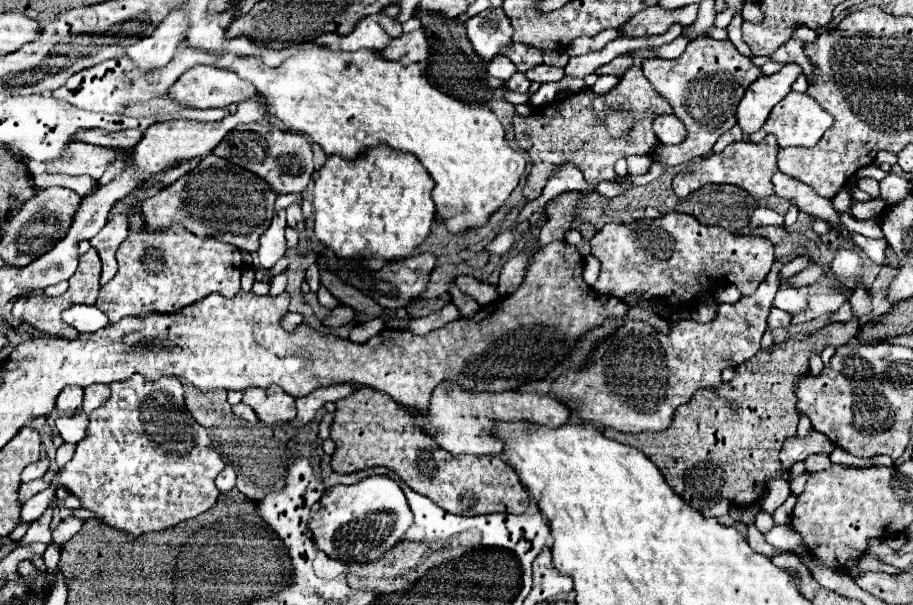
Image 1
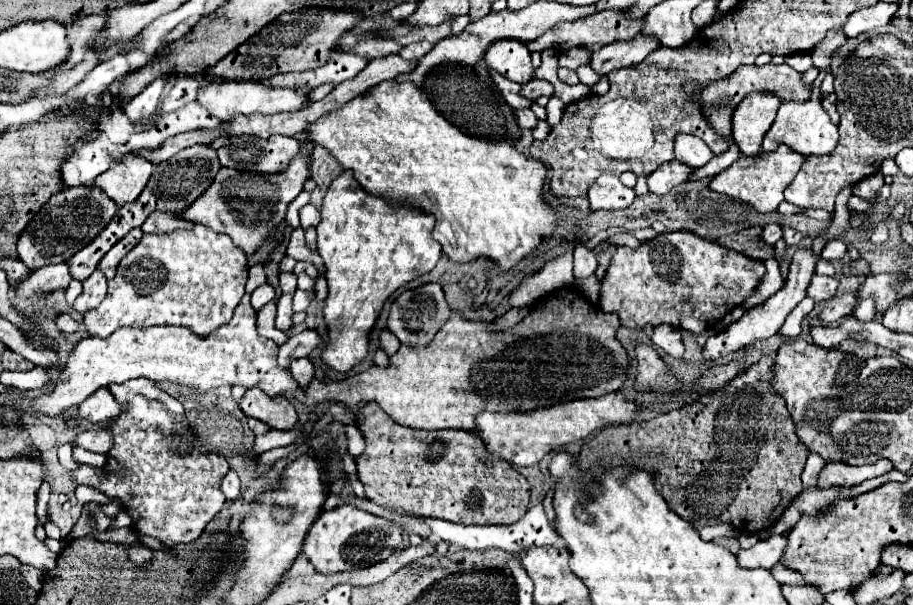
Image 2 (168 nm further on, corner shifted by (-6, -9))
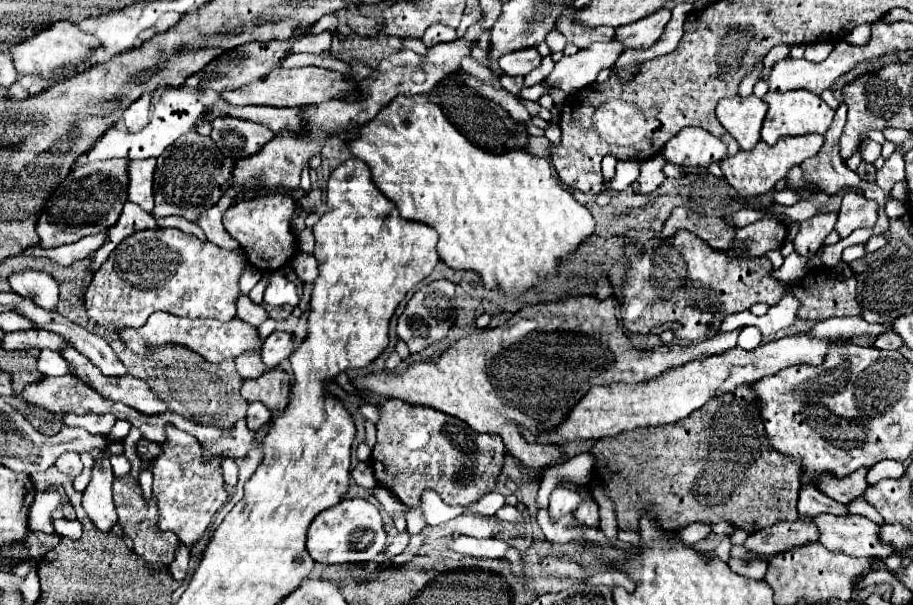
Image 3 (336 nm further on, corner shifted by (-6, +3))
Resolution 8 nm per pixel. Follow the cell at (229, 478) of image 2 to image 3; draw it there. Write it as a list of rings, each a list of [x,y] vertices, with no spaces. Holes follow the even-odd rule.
[[[224,459],[222,461],[222,471],[224,471],[224,481],[228,487],[236,487],[238,481],[238,465],[234,463],[234,459]]]

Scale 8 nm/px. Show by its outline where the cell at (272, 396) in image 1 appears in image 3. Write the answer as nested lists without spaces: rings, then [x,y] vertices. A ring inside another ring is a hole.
[[[276,367],[276,369],[264,371],[258,379],[246,379],[242,383],[240,393],[248,403],[260,401],[272,413],[284,411],[290,403],[290,377],[284,369]]]

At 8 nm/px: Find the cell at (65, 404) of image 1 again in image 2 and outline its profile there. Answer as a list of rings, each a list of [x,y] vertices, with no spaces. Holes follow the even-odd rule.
[[[102,387],[98,389],[94,395],[90,395],[88,399],[84,399],[80,403],[80,411],[78,411],[78,417],[82,419],[88,419],[92,423],[98,423],[98,421],[108,421],[108,419],[116,419],[122,411],[126,411],[126,407],[122,407],[114,395]]]

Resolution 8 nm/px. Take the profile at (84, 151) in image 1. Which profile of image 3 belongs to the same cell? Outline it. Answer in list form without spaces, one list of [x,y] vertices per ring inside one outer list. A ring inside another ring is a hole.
[[[142,159],[128,163],[128,199],[140,205],[144,211],[152,211],[152,173],[156,167],[156,159]]]

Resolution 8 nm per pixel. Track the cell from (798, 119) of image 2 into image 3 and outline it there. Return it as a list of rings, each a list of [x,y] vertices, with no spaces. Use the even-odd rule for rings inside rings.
[[[768,91],[762,99],[768,103],[768,113],[762,125],[762,141],[766,141],[768,145],[774,145],[784,135],[810,135],[810,133],[824,135],[834,119],[834,111],[818,95],[810,91],[788,91],[788,93]]]

